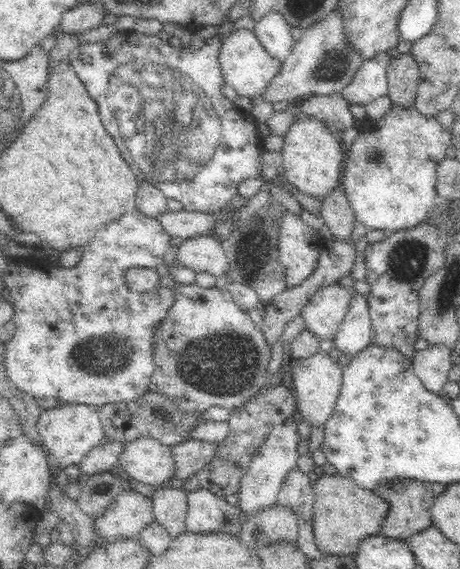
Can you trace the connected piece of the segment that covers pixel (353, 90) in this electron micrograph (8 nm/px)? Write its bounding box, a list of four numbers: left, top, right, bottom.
[340,51,391,105]

